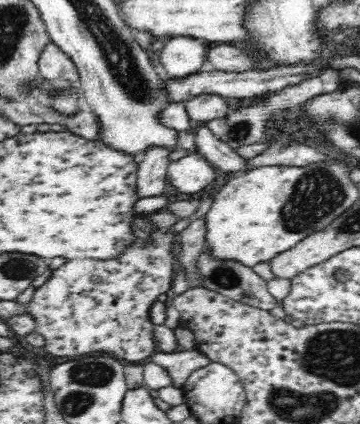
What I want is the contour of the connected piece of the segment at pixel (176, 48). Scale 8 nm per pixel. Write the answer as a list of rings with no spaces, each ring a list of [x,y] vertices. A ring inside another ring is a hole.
[[[177,36],[167,40],[167,43],[160,50],[160,63],[165,67],[168,78],[173,80],[187,78],[191,74],[197,74],[197,72],[206,69],[206,50],[208,47],[209,44],[203,40],[187,36]]]

